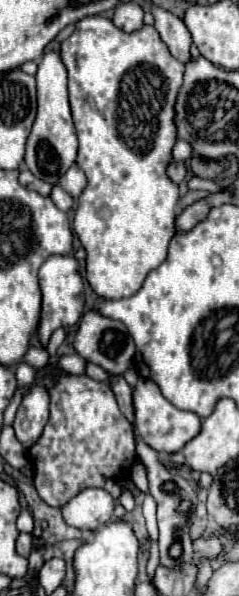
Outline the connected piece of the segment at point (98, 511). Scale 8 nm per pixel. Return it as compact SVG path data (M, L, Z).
M82 489L66 505L62 505L62 517L68 525L78 529L98 529L110 521L114 511L114 499L104 489Z

